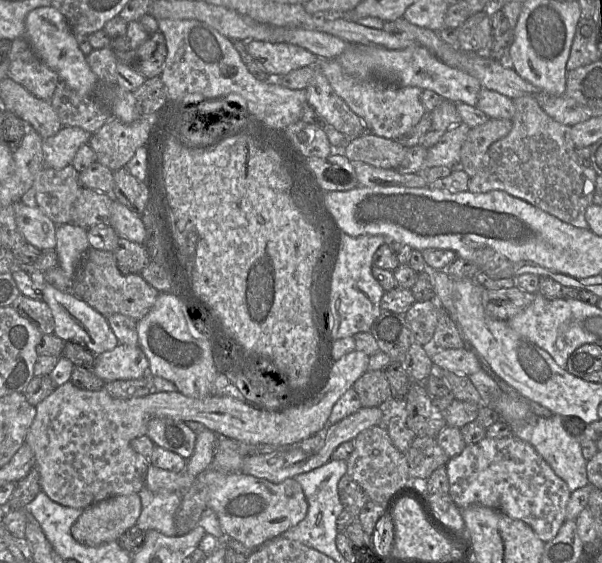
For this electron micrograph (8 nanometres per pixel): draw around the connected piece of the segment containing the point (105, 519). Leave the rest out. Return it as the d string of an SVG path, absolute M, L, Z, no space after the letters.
M139 494L114 496L85 508L71 527L72 537L85 546L118 539L135 527L141 513Z

